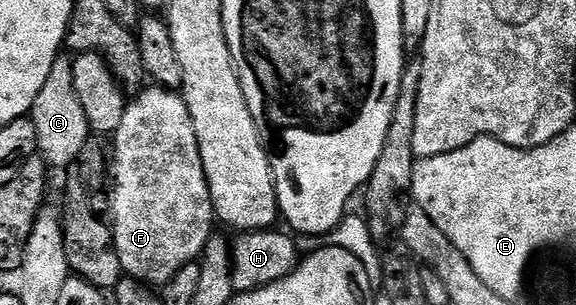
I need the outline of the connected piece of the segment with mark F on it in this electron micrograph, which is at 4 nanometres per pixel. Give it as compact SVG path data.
M157 84L151 85L141 92L135 93L127 101L124 120L120 120L120 128L112 136L114 150L112 146L112 190L114 186L114 195L108 198L108 214L114 217L112 229L114 231L114 247L120 256L122 273L125 277L134 278L136 281L143 283L151 288L161 288L184 268L184 264L201 259L202 250L208 244L208 240L215 233L216 219L214 217L214 205L212 196L208 188L208 180L204 176L204 164L200 160L200 144L196 140L196 128L192 124L192 116L188 112L188 104L182 98L181 93L176 90L165 90L163 86Z

